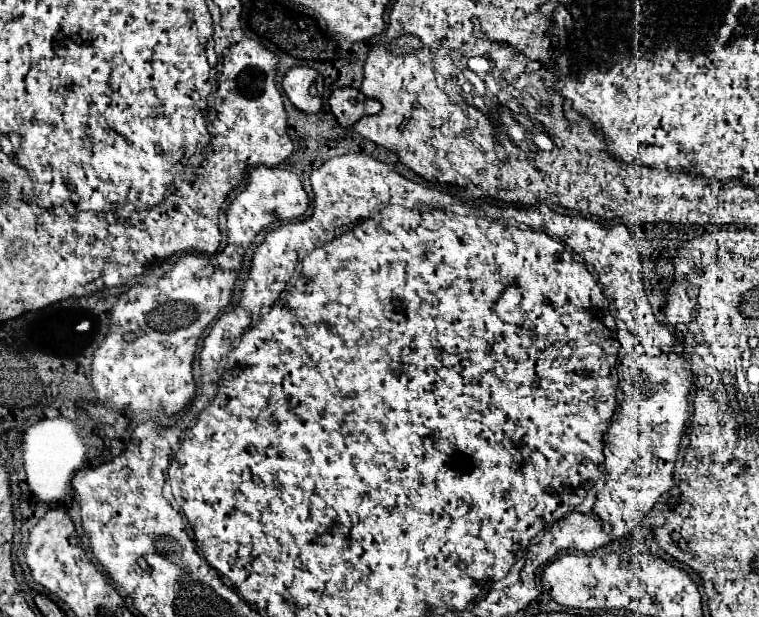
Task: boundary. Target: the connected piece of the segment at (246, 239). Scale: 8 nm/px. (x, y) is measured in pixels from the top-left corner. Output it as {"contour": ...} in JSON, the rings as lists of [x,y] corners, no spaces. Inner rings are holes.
{"contour":[[[256,167],[250,173],[250,183],[236,195],[226,209],[228,243],[252,243],[260,229],[278,219],[296,219],[308,209],[308,195],[302,189],[298,175],[290,169],[280,167]]]}

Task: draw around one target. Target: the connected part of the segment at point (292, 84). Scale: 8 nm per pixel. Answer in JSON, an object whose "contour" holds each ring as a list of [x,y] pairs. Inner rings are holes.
{"contour":[[[290,67],[284,75],[282,89],[300,111],[304,113],[320,111],[324,79],[312,67]]]}

